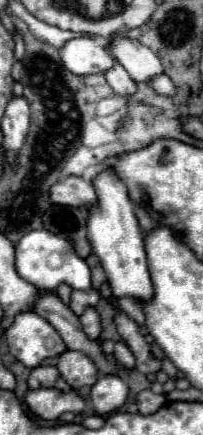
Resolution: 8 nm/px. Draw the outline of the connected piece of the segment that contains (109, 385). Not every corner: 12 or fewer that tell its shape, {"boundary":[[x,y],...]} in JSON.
{"boundary":[[102,375],[90,391],[98,415],[126,403],[128,385],[118,375]]}

